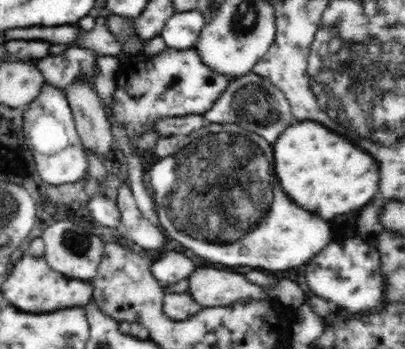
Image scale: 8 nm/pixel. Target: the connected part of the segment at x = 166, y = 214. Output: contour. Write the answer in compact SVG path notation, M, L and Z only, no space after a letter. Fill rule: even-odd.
M208 123L201 129L191 131L189 135L179 136L179 143L177 151L174 155L167 155L167 157L158 158L158 161L149 164L150 170L147 174L148 185L153 189L152 196L154 197L155 209L158 215L158 225L171 235L171 239L177 239L177 247L187 247L201 257L211 263L221 263L226 266L244 266L246 269L260 269L268 273L275 271L285 271L287 269L299 267L301 264L309 263L315 255L321 253L329 241L333 241L334 235L331 231L331 223L323 221L323 217L319 219L319 215L313 215L309 211L303 211L303 207L297 207L281 189L279 179L275 175L275 153L271 149L271 143L263 141L259 135L251 131L249 128L241 127L239 125L225 123Z

